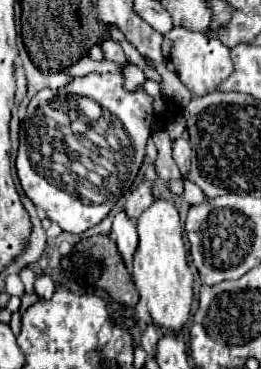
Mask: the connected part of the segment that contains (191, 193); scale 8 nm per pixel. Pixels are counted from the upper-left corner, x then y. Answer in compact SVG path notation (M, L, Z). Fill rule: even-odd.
M184 181L183 196L190 205L199 205L205 199L201 189L193 182Z

